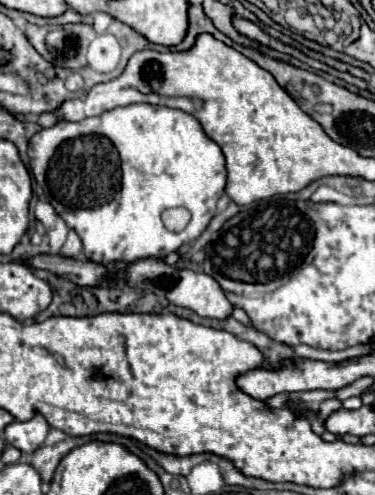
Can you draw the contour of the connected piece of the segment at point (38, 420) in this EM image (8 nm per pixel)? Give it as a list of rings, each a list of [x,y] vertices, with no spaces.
[[[36,412],[30,420],[26,422],[20,422],[20,420],[14,420],[12,424],[6,426],[4,430],[4,440],[18,448],[20,452],[26,452],[26,454],[32,454],[34,450],[38,450],[48,434],[48,422],[44,420],[44,416],[40,412]]]

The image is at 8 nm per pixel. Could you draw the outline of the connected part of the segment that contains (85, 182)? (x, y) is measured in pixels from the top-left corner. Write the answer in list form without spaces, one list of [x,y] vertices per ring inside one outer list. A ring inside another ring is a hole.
[[[130,104],[80,122],[58,122],[32,136],[28,156],[34,180],[44,190],[46,200],[80,236],[86,258],[100,264],[166,258],[182,244],[194,242],[216,214],[216,200],[226,184],[222,150],[204,134],[200,122],[182,110],[152,104]],[[168,208],[186,208],[190,212],[190,232],[176,234],[164,226],[160,214]]]

